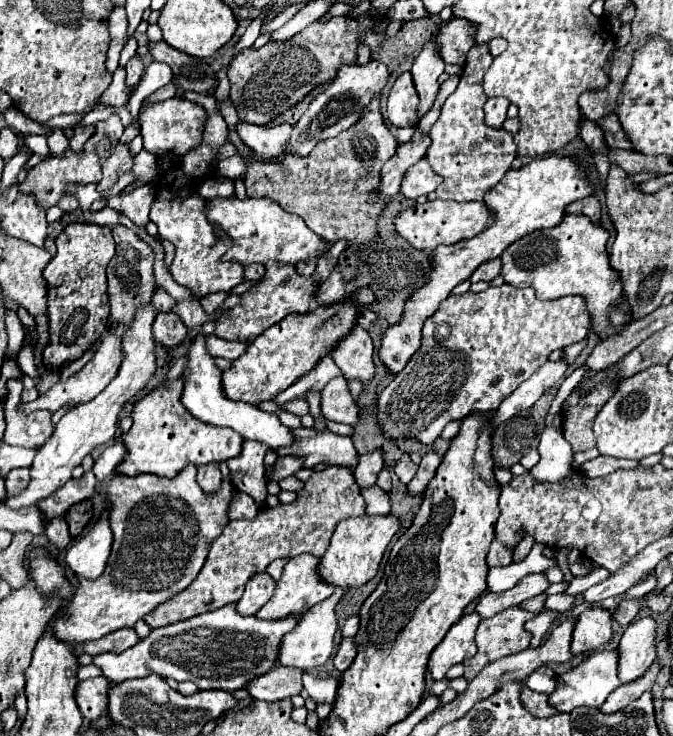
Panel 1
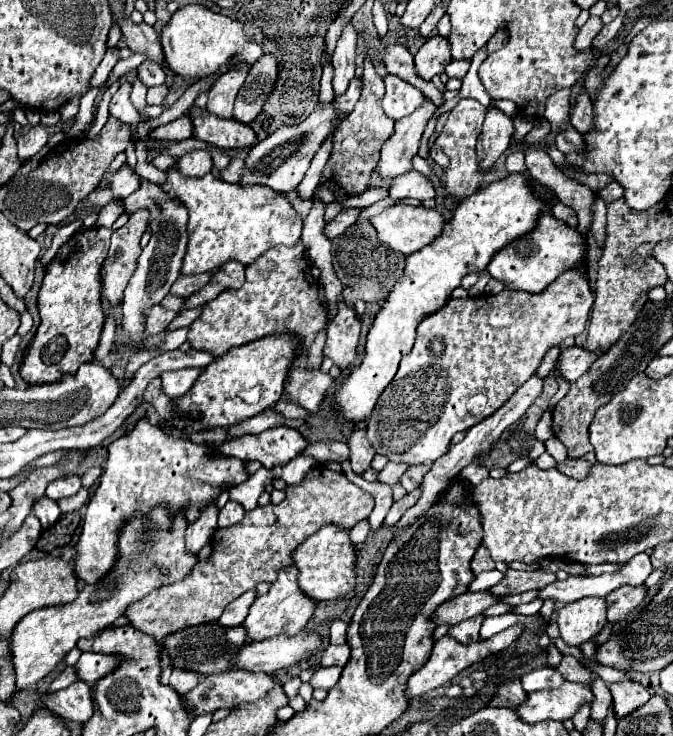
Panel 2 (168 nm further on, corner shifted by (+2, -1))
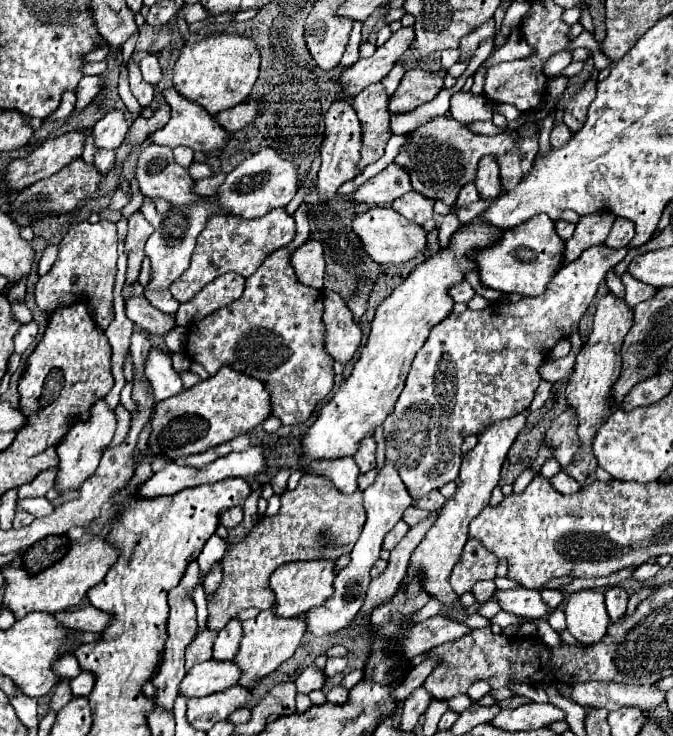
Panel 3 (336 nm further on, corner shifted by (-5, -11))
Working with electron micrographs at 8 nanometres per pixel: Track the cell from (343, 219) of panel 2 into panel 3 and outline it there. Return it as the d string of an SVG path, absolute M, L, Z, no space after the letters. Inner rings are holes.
M307 240L301 248L293 254L293 268L297 272L297 278L301 284L307 284L311 288L323 288L323 274L325 274L325 248L319 240Z

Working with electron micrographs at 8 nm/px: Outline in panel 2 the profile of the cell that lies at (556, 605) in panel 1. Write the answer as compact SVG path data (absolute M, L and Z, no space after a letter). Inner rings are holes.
M532 600L532 602L528 602L528 604L514 606L512 612L514 612L514 614L524 614L524 616L534 616L534 614L540 612L540 608L542 608L542 600Z

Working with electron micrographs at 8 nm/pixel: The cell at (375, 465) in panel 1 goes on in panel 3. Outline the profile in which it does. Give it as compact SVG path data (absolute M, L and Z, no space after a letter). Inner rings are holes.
M373 436L365 438L359 444L359 450L357 450L357 454L353 458L355 458L361 474L365 474L365 472L369 472L369 470L375 468L375 450L377 450L377 442L375 442Z

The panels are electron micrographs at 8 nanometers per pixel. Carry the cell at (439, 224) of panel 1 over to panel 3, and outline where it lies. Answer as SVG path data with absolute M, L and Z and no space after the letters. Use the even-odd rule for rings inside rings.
M377 206L367 210L363 216L357 216L357 220L353 220L353 230L359 234L365 252L381 264L405 264L427 248L427 232L423 226L405 220L391 206Z

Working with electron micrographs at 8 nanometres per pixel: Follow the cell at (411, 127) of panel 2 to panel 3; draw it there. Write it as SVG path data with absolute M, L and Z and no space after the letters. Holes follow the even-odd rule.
M391 162L383 172L369 178L357 192L353 192L353 200L377 206L389 206L395 198L411 192L411 176L401 164Z

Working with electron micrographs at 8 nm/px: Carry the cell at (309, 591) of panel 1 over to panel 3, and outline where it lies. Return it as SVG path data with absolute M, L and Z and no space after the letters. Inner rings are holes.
M271 608L271 610L259 612L259 616L255 616L251 620L245 620L243 630L245 630L245 634L241 640L241 648L235 656L235 662L239 664L239 668L243 672L243 686L251 686L257 678L267 676L279 664L283 664L285 660L289 660L295 654L305 630L307 630L307 622L303 618L281 618L281 616L277 616L275 608Z

